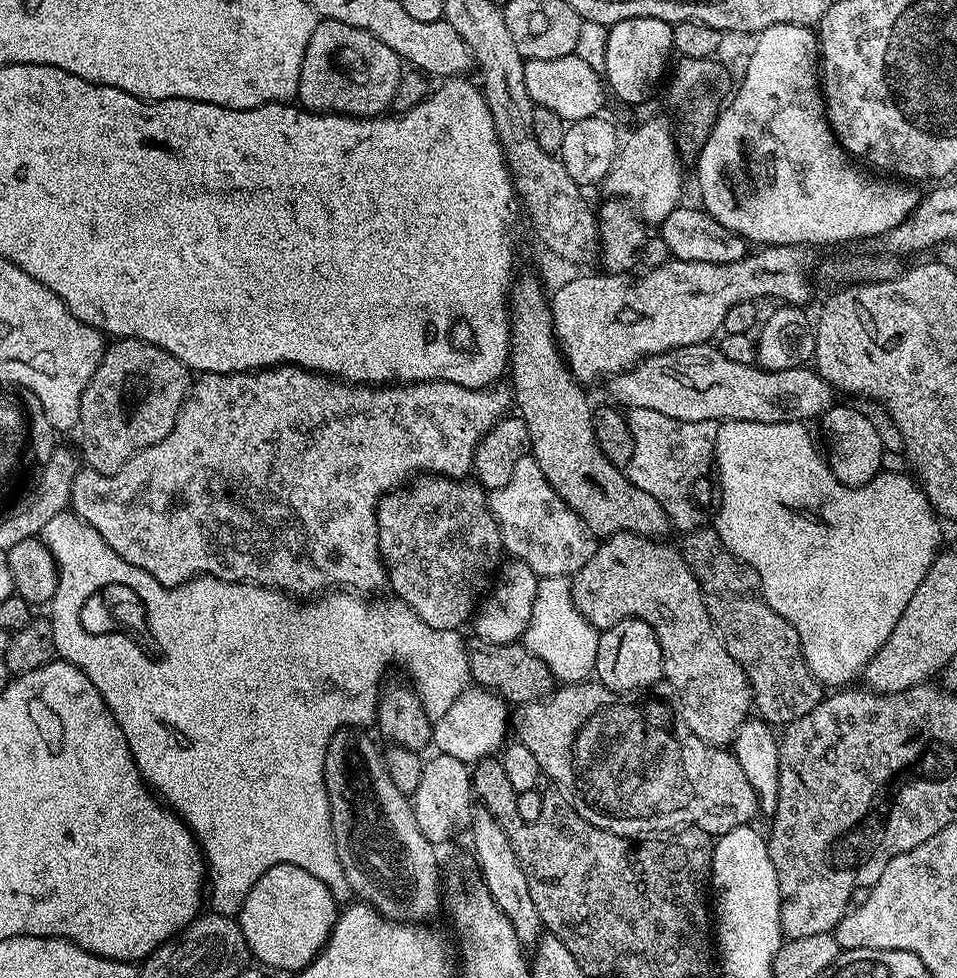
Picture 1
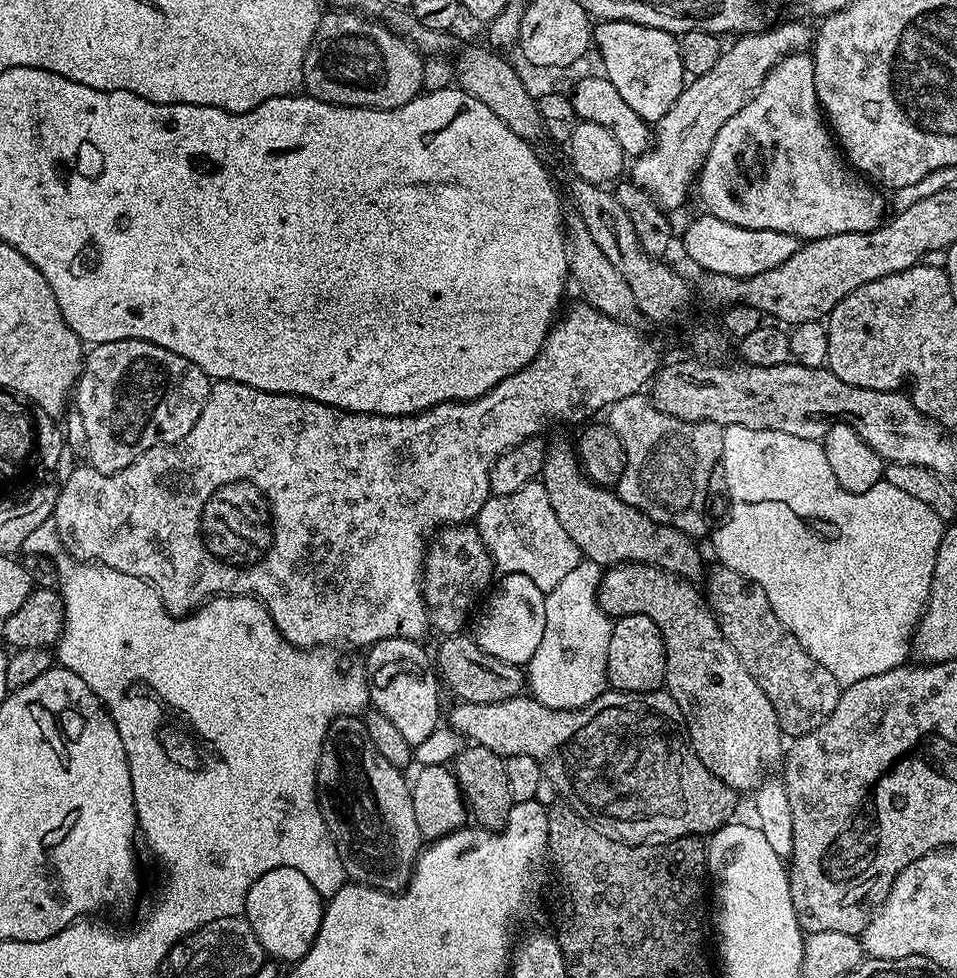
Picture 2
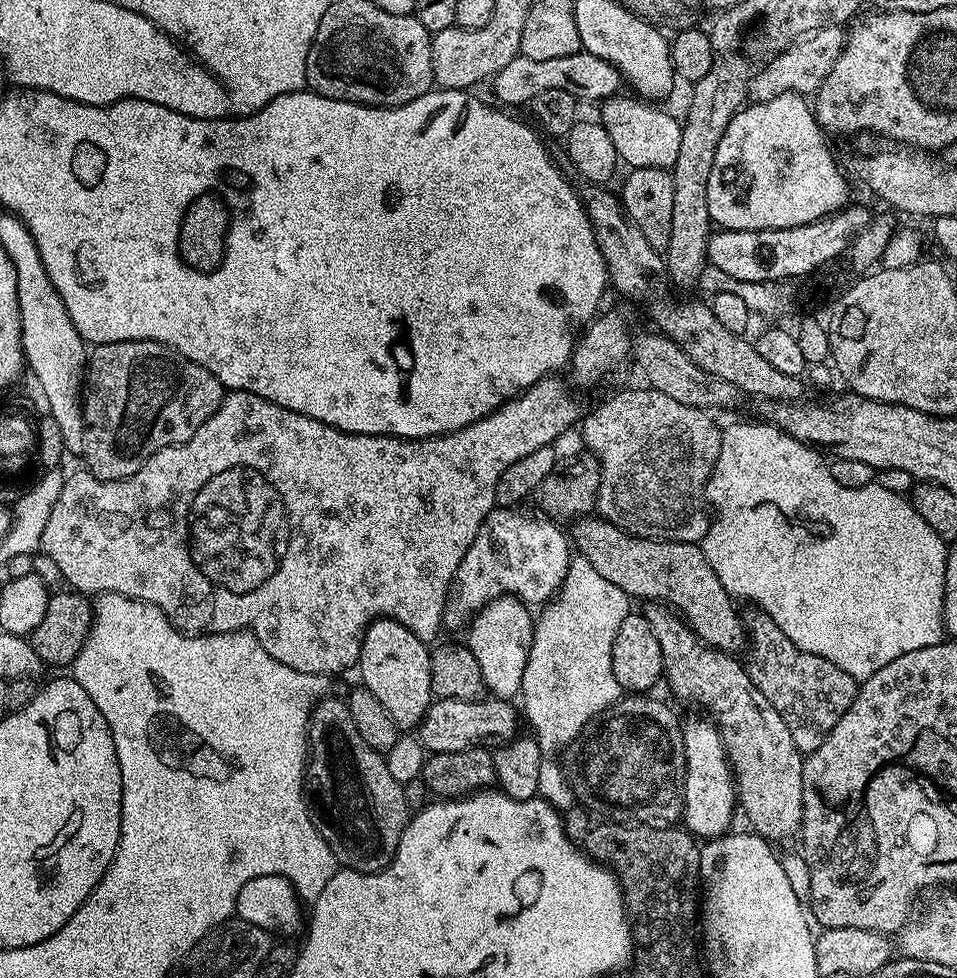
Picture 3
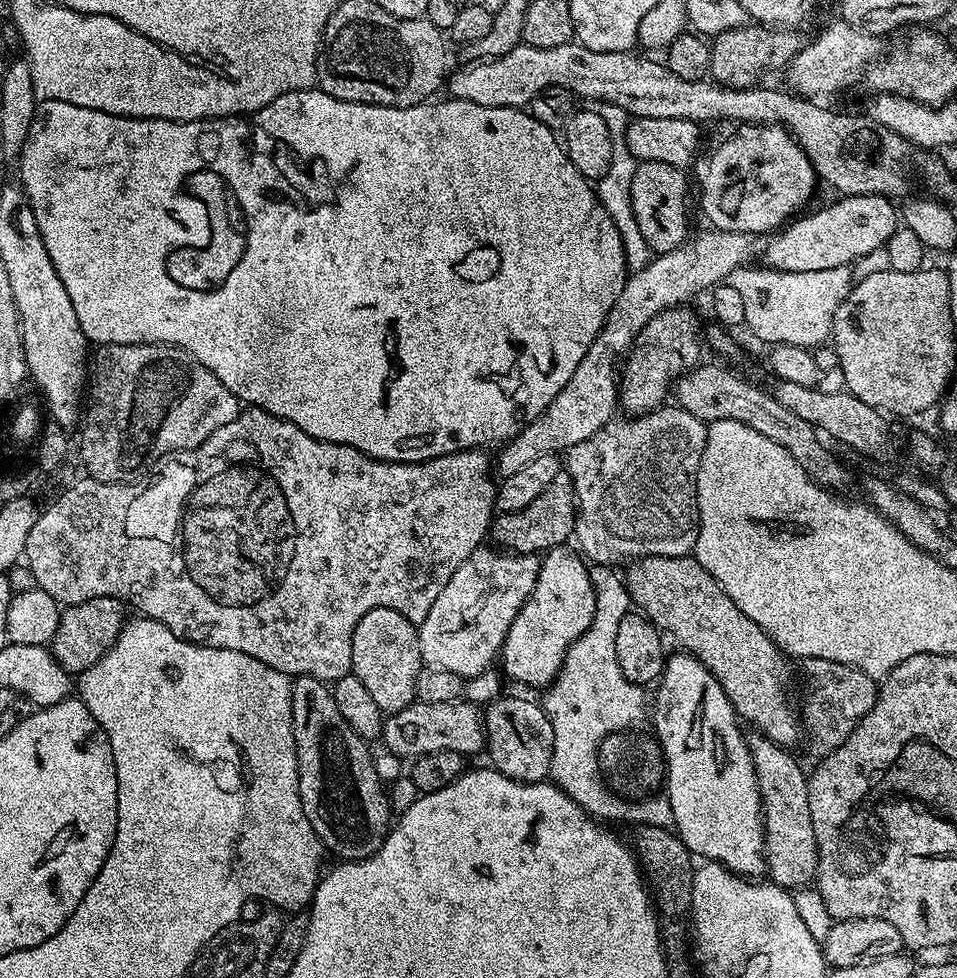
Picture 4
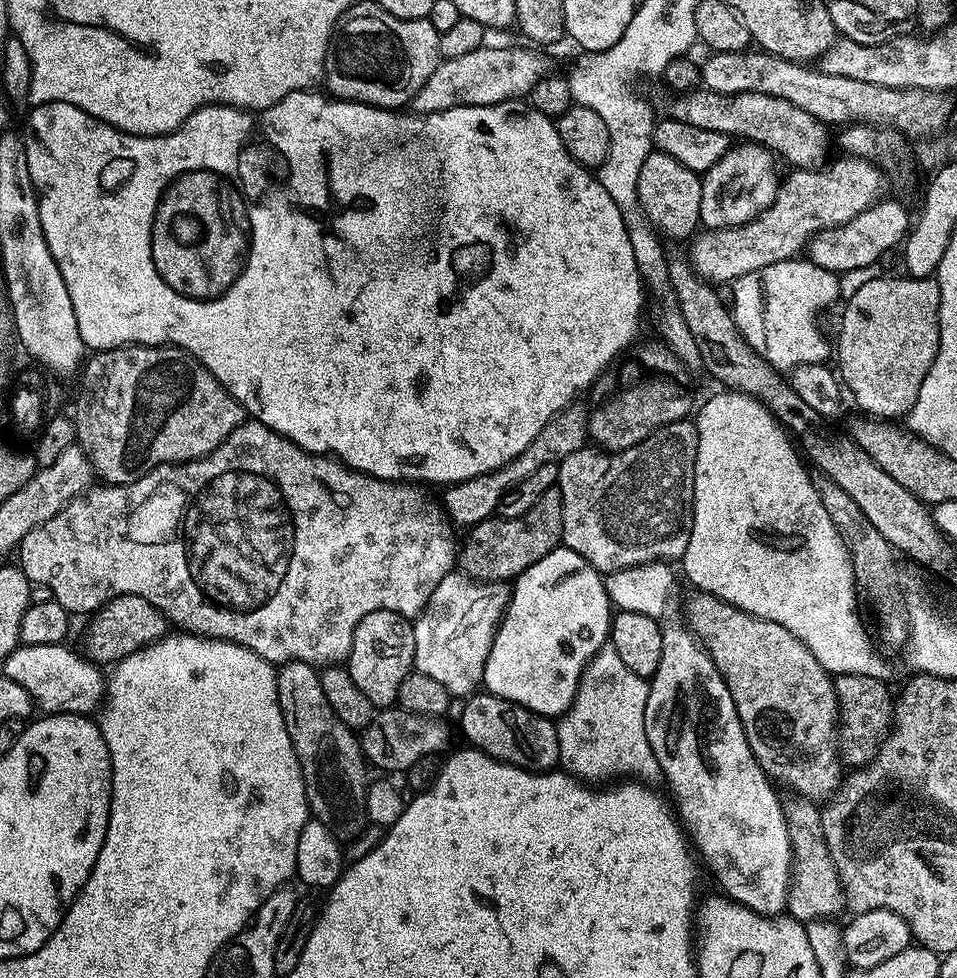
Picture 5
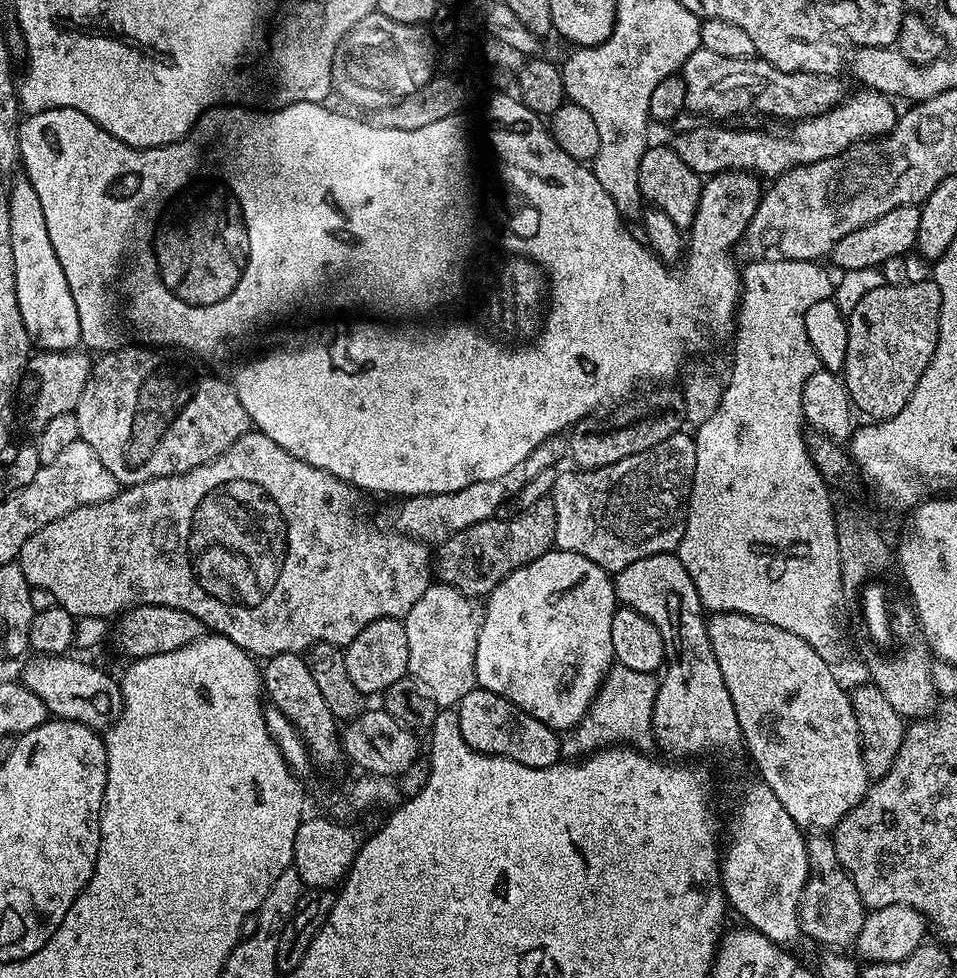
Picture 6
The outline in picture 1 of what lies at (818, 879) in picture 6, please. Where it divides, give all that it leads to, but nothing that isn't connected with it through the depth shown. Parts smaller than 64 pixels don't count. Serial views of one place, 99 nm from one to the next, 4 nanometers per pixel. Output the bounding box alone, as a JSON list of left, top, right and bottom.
[571,532,754,746]

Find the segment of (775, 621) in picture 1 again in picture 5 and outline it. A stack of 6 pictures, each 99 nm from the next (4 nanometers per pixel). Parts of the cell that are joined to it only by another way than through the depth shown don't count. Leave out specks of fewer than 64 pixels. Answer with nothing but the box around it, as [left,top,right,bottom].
[836,674,894,766]

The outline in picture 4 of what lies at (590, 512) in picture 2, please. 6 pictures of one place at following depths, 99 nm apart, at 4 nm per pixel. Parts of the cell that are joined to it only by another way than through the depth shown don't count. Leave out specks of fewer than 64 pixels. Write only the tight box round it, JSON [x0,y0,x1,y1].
[623,555,802,749]

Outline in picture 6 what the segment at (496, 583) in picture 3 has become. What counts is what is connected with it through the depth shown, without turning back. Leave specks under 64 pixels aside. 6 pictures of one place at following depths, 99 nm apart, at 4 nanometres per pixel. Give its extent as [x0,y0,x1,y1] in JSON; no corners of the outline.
[402,582,484,708]

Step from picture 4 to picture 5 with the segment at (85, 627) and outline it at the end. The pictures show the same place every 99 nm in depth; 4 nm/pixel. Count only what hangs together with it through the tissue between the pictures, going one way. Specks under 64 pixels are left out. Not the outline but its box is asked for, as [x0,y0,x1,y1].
[82,594,170,666]

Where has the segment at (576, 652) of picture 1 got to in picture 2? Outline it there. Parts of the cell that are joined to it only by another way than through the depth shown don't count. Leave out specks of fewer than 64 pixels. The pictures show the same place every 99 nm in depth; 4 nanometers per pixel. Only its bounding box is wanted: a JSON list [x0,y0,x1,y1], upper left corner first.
[526,559,613,708]

